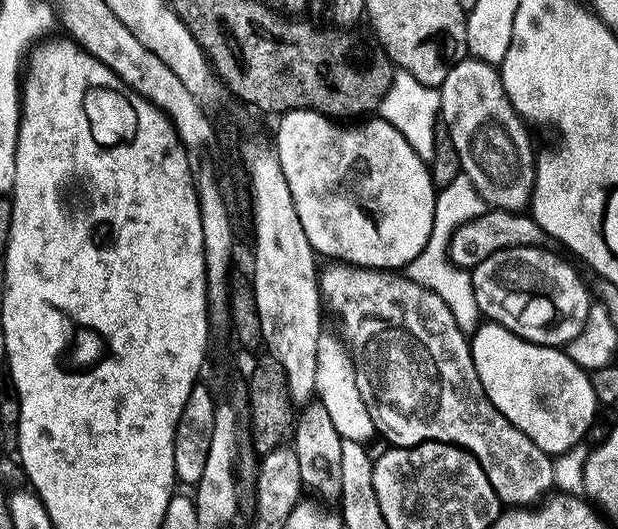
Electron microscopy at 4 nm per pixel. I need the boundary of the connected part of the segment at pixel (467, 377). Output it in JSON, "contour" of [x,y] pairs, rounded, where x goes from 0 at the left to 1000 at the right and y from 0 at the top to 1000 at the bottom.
{"contour":[[[532,501],[528,512],[524,507],[516,520],[516,537],[531,586],[547,588],[558,616],[568,616],[571,603],[584,603],[571,618],[571,648],[568,647],[571,692],[578,696],[578,733],[584,745],[584,756],[594,766],[600,788],[620,817],[620,830],[623,822],[631,847],[676,845],[686,837],[727,837],[731,845],[746,845],[752,853],[761,853],[775,871],[775,879],[782,879],[782,887],[788,894],[788,902],[794,909],[811,953],[824,962],[861,962],[871,957],[896,926],[900,909],[898,887],[895,885],[896,870],[853,819],[835,809],[790,754],[782,728],[777,726],[775,705],[770,703],[770,694],[765,688],[761,635],[752,633],[749,622],[743,622],[743,607],[736,607],[736,592],[730,592],[730,584],[723,584],[723,577],[717,577],[714,561],[697,554],[688,543],[680,543],[676,535],[663,533],[660,526],[644,524],[636,516],[594,512],[589,505],[568,505],[563,501]]]}

